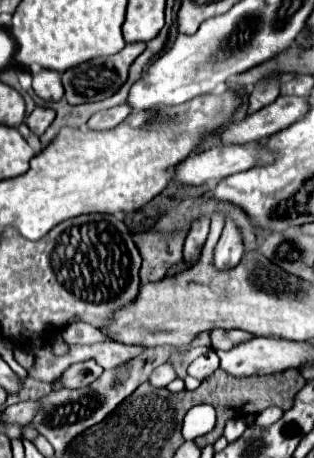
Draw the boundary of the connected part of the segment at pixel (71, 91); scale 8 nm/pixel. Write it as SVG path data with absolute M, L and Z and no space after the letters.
M129 43L123 47L123 51L109 55L109 57L97 57L91 59L79 67L73 67L69 71L65 71L61 75L63 79L63 89L65 89L65 99L71 105L79 105L79 103L89 103L89 101L101 101L111 97L125 81L127 81L127 71L131 67L131 63L145 51L145 43Z

